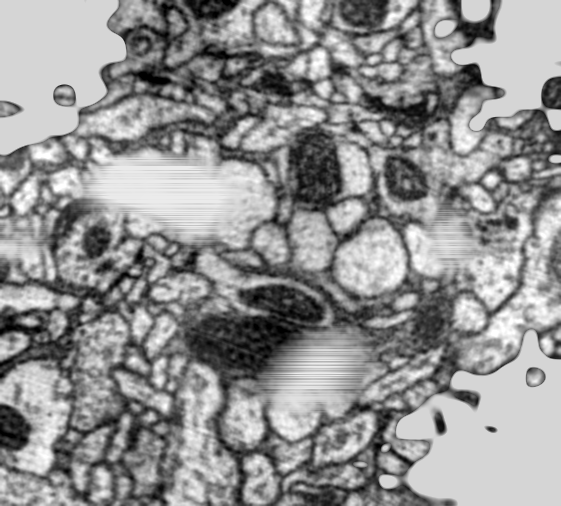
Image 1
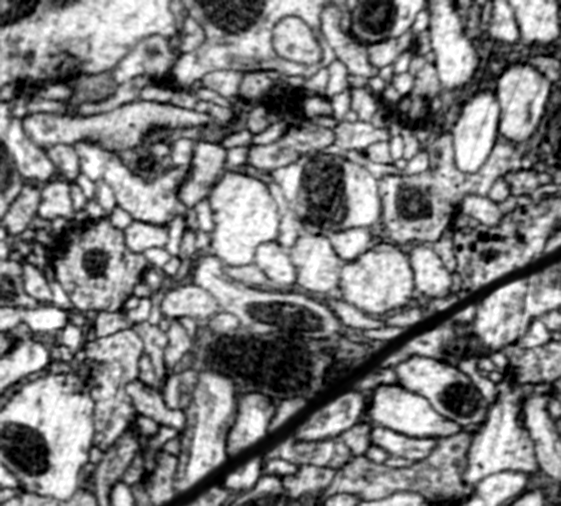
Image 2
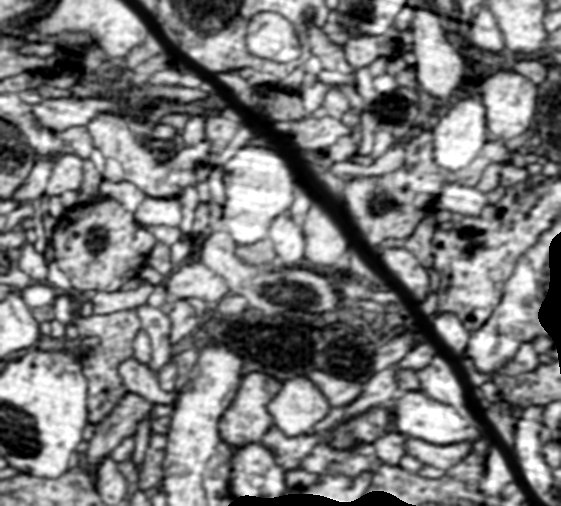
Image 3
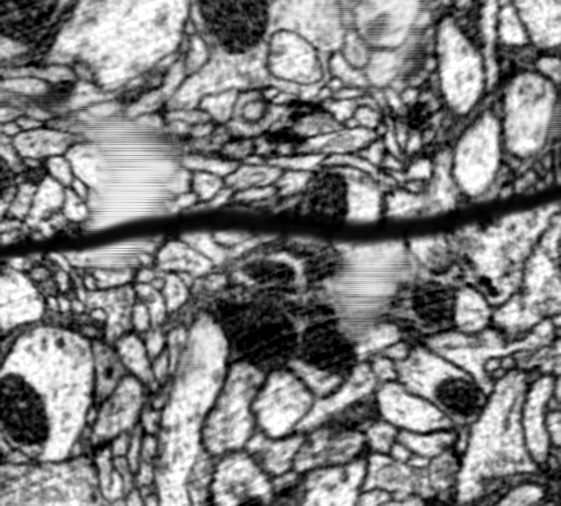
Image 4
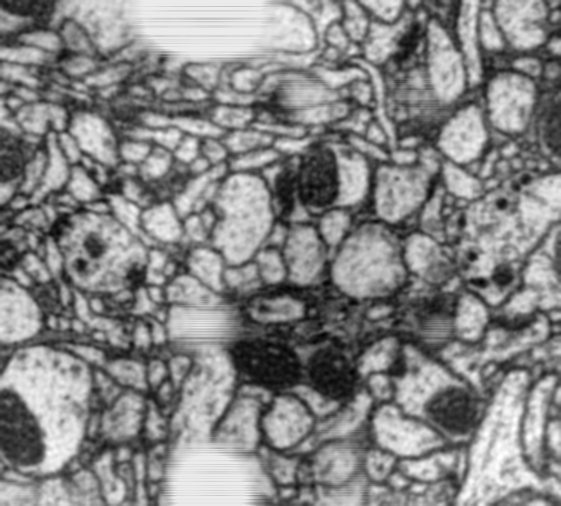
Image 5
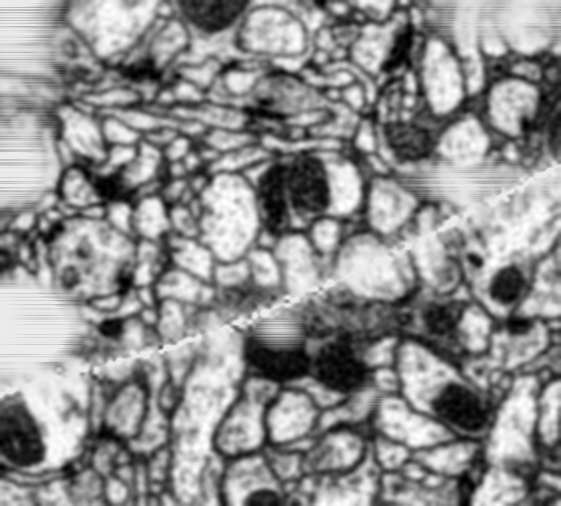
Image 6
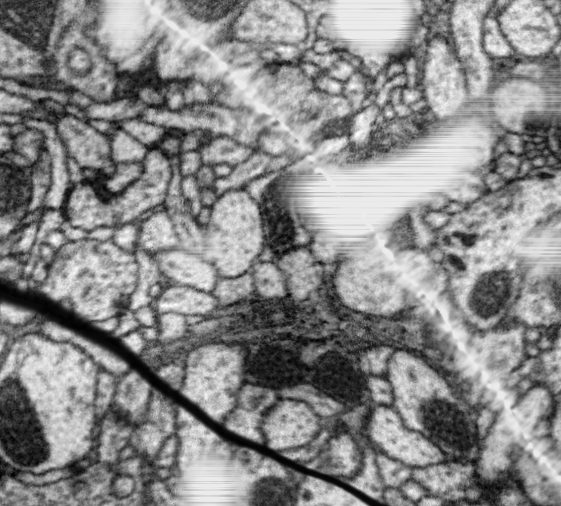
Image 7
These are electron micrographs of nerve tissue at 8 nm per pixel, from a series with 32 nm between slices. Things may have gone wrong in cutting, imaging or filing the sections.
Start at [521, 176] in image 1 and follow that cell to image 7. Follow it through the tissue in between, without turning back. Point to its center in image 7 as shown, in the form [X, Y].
[507, 165]

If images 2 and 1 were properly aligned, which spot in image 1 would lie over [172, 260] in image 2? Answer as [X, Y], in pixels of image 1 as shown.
[171, 246]

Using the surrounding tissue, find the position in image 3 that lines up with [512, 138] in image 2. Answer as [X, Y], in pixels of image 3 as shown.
[502, 134]

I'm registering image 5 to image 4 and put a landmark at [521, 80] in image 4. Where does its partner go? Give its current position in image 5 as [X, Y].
[500, 75]

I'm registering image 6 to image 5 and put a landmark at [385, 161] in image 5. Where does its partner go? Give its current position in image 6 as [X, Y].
[378, 169]

